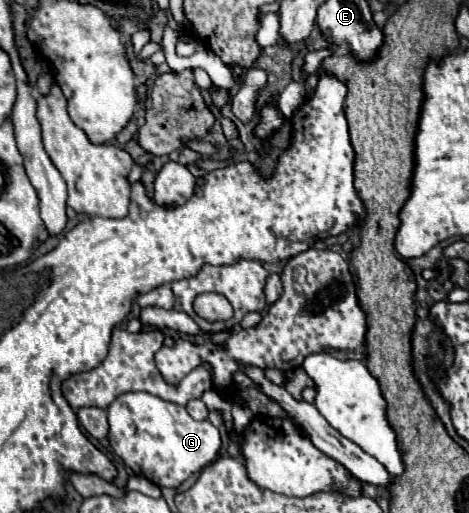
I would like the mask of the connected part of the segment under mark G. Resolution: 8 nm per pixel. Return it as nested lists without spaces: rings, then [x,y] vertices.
[[[148,392],[120,394],[107,408],[108,440],[114,452],[138,476],[152,480],[156,486],[176,488],[194,472],[208,466],[220,450],[218,428],[210,420],[194,420],[184,406],[164,402]]]

